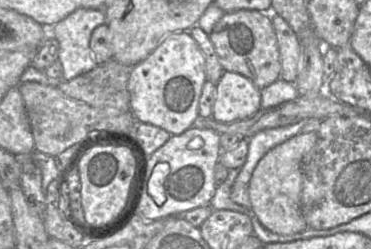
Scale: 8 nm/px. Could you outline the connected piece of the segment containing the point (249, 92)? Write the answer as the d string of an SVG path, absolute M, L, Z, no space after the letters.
M224 71L216 83L212 119L230 123L253 116L261 109L260 90L245 76Z

